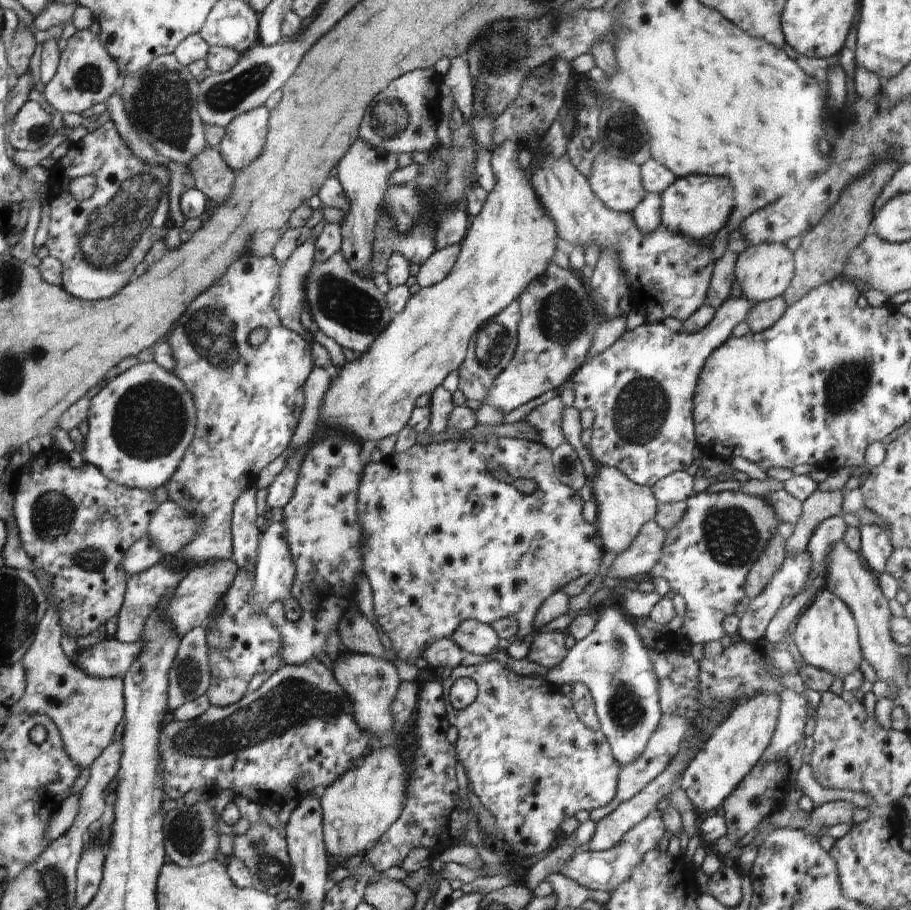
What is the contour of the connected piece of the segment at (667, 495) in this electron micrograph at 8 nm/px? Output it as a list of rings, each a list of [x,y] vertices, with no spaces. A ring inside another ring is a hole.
[[[674,471],[651,486],[658,503],[684,502],[694,494],[694,478],[686,471]]]

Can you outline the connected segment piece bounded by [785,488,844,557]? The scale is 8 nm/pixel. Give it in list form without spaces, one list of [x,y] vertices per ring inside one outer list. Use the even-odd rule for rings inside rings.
[[[818,488],[803,502],[802,514],[795,524],[793,534],[785,540],[785,556],[795,557],[798,553],[807,550],[810,537],[818,524],[824,519],[844,514],[842,510],[842,493],[838,491],[824,491]]]

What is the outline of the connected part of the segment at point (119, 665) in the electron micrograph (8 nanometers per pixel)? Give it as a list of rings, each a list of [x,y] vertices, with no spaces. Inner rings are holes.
[[[115,638],[101,639],[93,647],[81,649],[75,664],[95,677],[124,678],[132,661],[143,651],[142,639],[135,643],[123,643]]]

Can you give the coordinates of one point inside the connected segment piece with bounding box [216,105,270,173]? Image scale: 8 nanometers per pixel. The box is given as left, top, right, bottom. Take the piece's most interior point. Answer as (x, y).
(245, 137)

